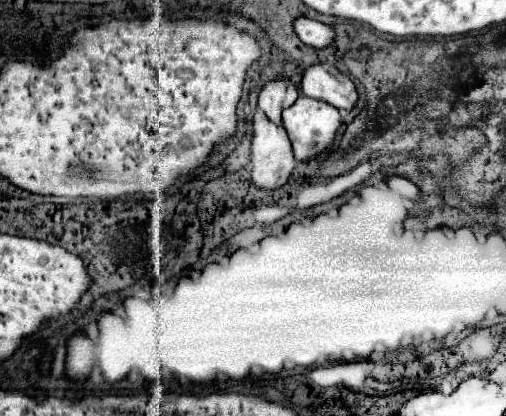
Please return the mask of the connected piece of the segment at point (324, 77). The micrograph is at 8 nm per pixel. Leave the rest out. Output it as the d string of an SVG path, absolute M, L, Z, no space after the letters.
M331 63L307 65L301 77L301 91L307 97L323 99L337 109L351 109L357 101L355 85Z

